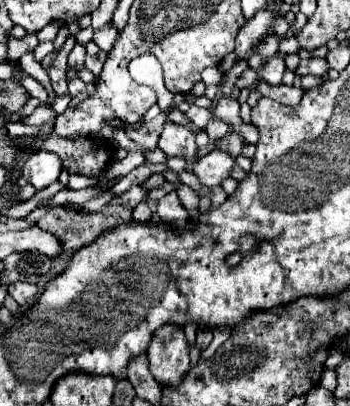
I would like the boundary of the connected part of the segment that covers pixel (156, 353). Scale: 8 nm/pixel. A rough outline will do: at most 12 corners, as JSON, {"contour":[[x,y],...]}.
{"contour":[[166,323],[148,347],[160,385],[190,369],[184,329]]}

